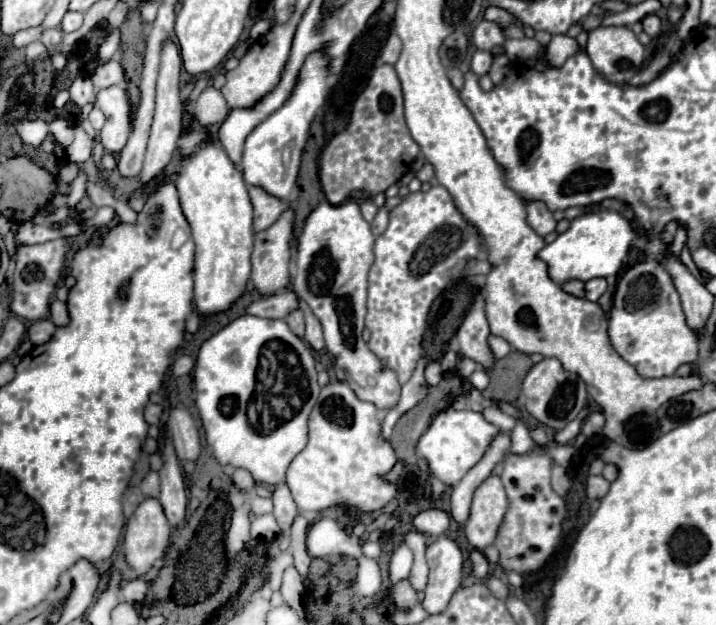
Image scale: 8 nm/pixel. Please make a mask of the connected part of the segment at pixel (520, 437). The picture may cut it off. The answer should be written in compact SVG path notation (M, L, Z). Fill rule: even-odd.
M516 419L516 427L512 429L510 453L524 453L524 451L528 451L528 447L536 447L536 443L530 439L524 419Z

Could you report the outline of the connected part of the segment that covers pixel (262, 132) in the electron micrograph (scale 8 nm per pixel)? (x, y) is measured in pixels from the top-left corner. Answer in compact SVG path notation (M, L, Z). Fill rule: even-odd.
M324 49L312 51L300 73L296 79L296 85L290 93L290 97L286 99L286 103L276 109L272 115L268 115L248 137L244 143L244 155L240 161L240 169L244 175L244 181L248 185L258 185L262 189L266 189L270 195L276 195L280 199L288 199L296 187L296 177L298 177L298 167L300 167L300 155L302 149L308 141L308 133L310 133L310 123L316 117L316 113L322 109L322 105L326 103L328 97L328 73L330 73L330 57L326 55ZM294 139L296 147L292 153L292 163L286 167L282 163L282 147Z

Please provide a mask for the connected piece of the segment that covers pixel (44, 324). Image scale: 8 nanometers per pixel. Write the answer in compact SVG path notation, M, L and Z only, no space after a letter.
M36 321L28 329L28 339L32 345L42 345L54 337L54 331L56 331L56 325L52 321Z

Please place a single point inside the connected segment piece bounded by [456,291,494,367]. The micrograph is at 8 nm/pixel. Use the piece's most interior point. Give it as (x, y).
(472, 333)

